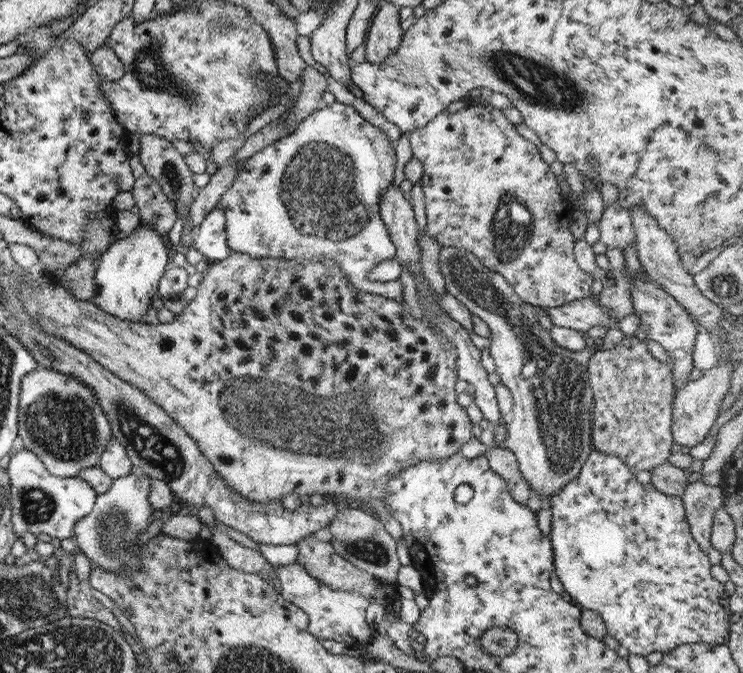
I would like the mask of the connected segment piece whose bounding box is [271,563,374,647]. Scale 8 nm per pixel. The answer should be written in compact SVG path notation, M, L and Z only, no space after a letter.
M301 564L273 567L280 584L280 596L303 611L308 618L307 630L319 640L345 642L353 647L363 647L372 639L373 626L365 622L367 599L352 592L333 591L305 572Z

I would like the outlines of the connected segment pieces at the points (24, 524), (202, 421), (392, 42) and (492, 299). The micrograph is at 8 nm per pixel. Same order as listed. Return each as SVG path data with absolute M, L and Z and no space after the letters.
M28 448L17 450L4 471L9 476L10 522L13 533L19 538L26 532L35 537L46 534L60 542L72 538L77 522L93 508L97 494L87 482L79 476L53 476Z
M231 252L227 258L209 264L199 285L186 296L184 307L174 315L173 322L167 324L133 323L111 316L91 300L73 298L60 285L59 280L48 278L47 271L22 272L16 276L16 284L16 297L39 330L62 338L77 350L88 354L117 378L144 392L151 402L163 409L195 441L201 454L211 463L219 478L223 479L224 485L253 502L280 502L280 496L293 492L298 496L327 494L341 500L361 500L364 503L368 500L385 501L386 482L400 474L405 466L458 454L461 445L472 436L472 423L467 418L465 408L457 404L457 394L453 391L453 384L458 380L453 344L439 330L435 330L435 325L429 328L425 322L411 316L406 304L353 288L331 259L323 259L322 262L305 262L305 259L286 261L282 258L253 258Z
M389 2L376 9L363 43L366 62L381 65L397 51L404 33L398 23L398 9L398 6Z
M452 246L441 247L439 249L438 256L438 267L440 272L443 275L444 290L449 293L451 296L454 296L463 306L467 307L467 310L471 315L478 316L479 320L483 321L489 328L489 334L487 339L489 340L488 352L493 359L495 365L495 371L499 378L500 384L506 386L511 393L513 399L513 406L511 407L511 412L506 418L505 427L506 427L506 436L501 442L501 446L507 450L510 450L515 457L516 465L518 466L520 476L524 478L524 481L530 486L530 493L537 493L539 496L547 496L544 499L543 505L547 508L550 506L550 498L566 483L575 478L583 461L587 458L587 455L593 450L592 442L590 439L591 434L591 412L593 405L593 392L590 388L588 381L588 358L590 354L597 352L597 346L592 346L591 351L588 348L583 350L573 352L572 350L563 349L557 347L550 338L550 334L547 330L543 329L537 321L535 321L536 315L534 313L534 307L531 304L523 302L522 298L518 297L518 294L515 294L515 291L505 282L505 279L502 276L493 276L493 273L483 266L473 254L468 253L466 250L457 249Z

